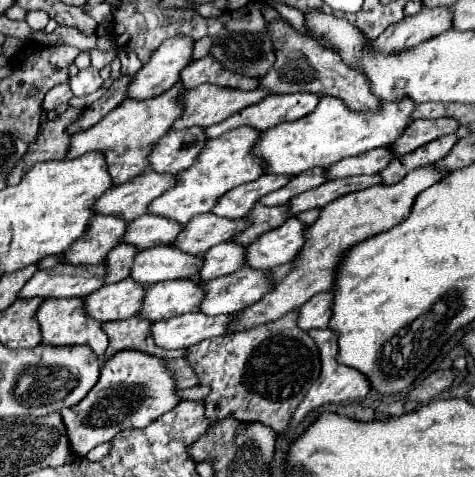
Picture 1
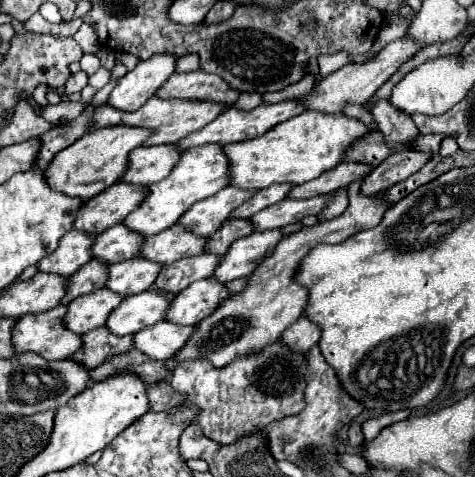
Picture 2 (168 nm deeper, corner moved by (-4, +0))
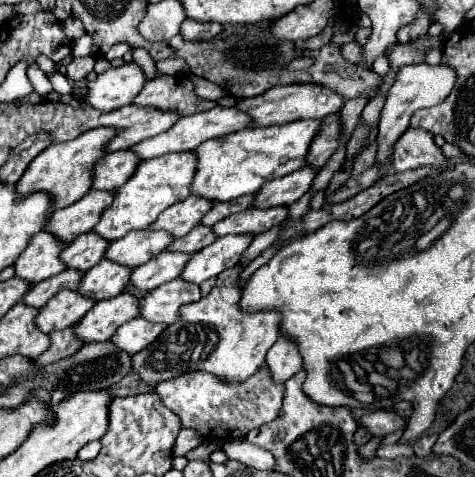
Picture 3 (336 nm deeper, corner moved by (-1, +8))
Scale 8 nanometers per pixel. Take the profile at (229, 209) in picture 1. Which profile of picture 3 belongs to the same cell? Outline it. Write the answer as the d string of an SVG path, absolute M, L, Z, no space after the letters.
M188 196L182 202L172 204L170 208L166 208L158 220L152 224L152 228L162 228L168 230L172 236L182 238L186 236L194 226L200 224L202 216L214 206L212 200L202 198L202 196Z

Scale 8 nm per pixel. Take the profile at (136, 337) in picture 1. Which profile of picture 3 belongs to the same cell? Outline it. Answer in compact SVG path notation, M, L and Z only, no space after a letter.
M76 326L52 332L50 340L52 340L52 344L50 344L48 352L44 352L44 356L38 356L36 364L42 364L42 366L52 364L56 360L62 360L62 358L68 358L68 356L76 354L84 346L84 340L80 340L76 336Z

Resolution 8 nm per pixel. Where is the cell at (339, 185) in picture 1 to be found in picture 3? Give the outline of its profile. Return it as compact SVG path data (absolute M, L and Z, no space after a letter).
M276 206L276 208L248 208L244 212L232 214L220 222L216 222L212 228L218 236L226 236L226 234L244 234L244 232L256 232L260 234L262 230L268 230L272 226L276 226L278 222L284 222L288 216L288 208L286 206Z

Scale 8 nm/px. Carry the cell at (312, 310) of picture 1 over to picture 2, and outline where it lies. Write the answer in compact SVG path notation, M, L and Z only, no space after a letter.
M299 318L281 336L281 342L299 354L307 354L311 346L317 344L317 340L319 340L319 328L315 328L315 324L305 318Z

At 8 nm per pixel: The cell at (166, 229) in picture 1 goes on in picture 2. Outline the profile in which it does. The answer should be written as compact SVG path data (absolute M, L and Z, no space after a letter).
M115 224L107 228L105 232L97 234L91 246L91 254L101 264L115 264L129 258L135 258L135 254L141 248L141 236L135 232L129 232L123 224Z

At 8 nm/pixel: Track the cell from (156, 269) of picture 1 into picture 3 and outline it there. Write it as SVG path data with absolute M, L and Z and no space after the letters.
M102 258L92 270L84 274L84 280L78 288L80 294L94 298L94 300L104 300L104 298L114 298L124 292L124 288L130 282L132 268L124 264L116 264L112 260Z

